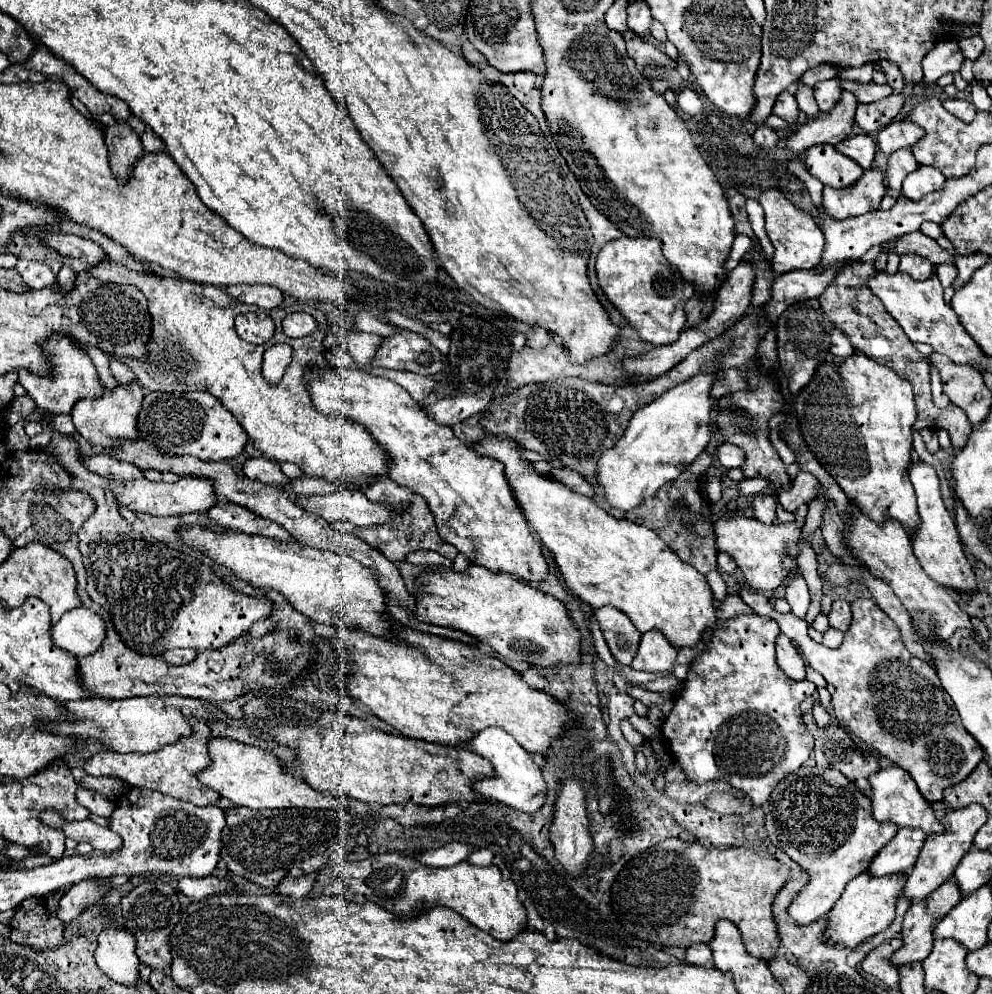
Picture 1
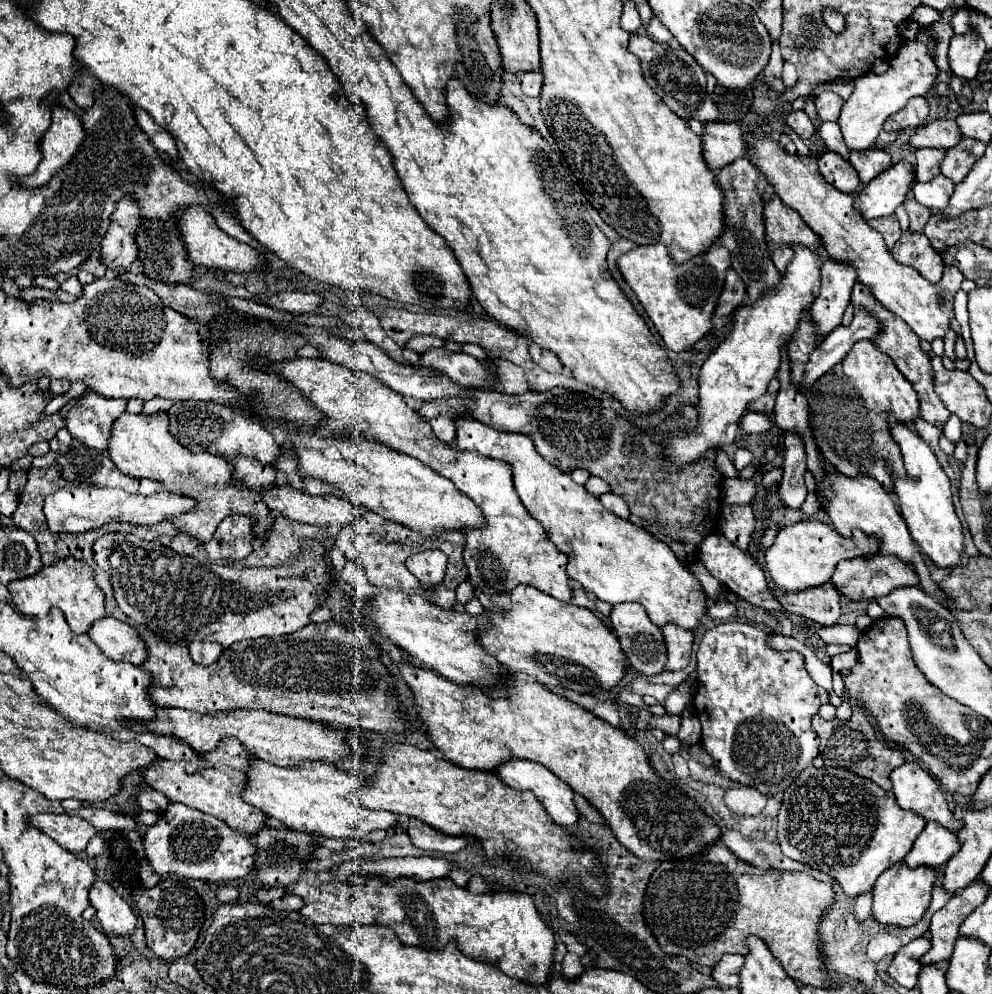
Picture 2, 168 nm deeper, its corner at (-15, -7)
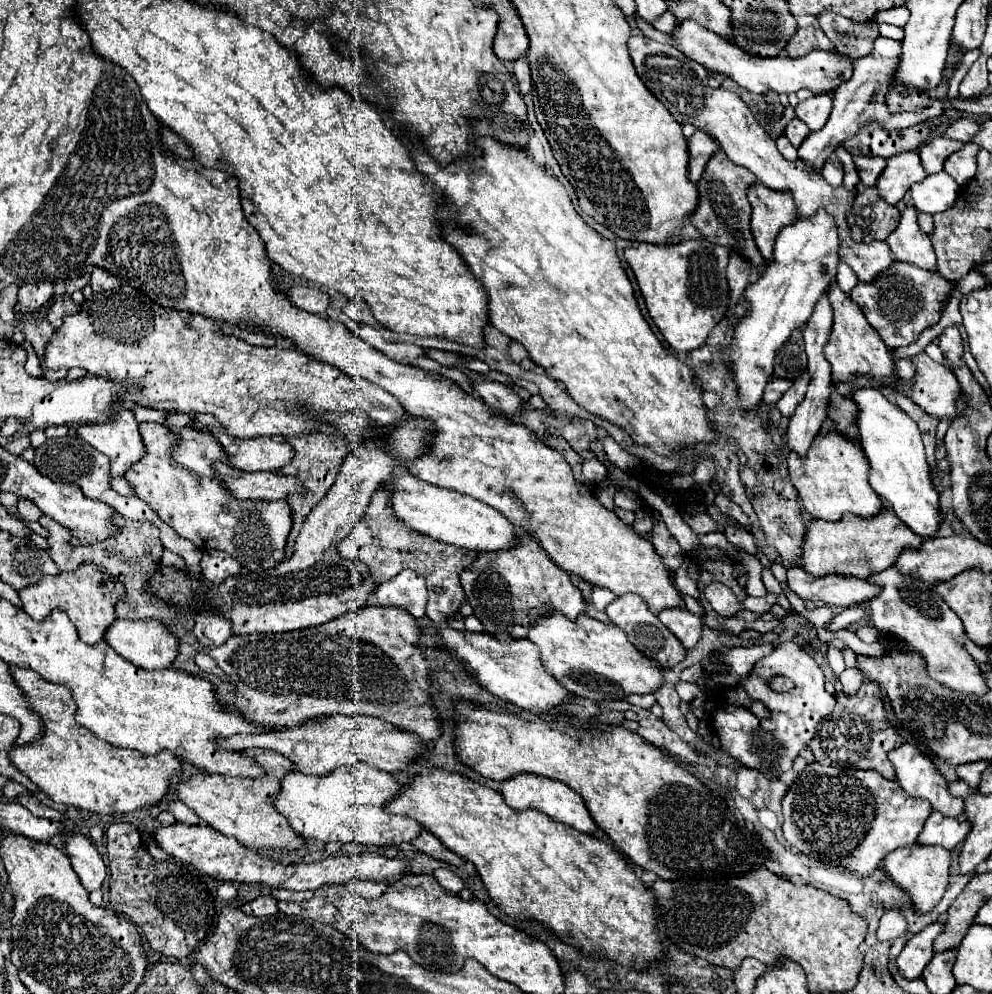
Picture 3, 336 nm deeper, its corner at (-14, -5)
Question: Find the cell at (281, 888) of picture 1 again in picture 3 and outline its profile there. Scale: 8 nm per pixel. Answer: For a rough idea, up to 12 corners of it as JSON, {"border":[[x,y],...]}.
{"border":[[259,896],[241,906],[251,916],[277,914],[277,900]]}

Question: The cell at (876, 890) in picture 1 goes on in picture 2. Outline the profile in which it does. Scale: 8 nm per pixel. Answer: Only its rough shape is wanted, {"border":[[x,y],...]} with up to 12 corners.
{"border":[[904,862],[874,884],[872,916],[916,924],[930,904],[934,870]]}

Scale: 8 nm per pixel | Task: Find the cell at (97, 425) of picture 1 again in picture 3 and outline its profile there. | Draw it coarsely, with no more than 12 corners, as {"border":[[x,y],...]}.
{"border":[[141,424],[125,472],[181,538],[251,572],[285,560],[287,500],[235,500]]}

